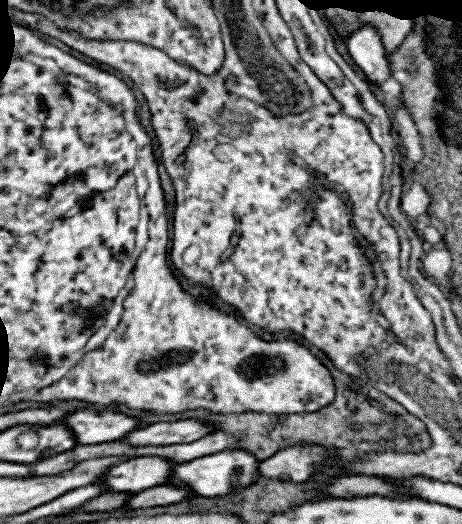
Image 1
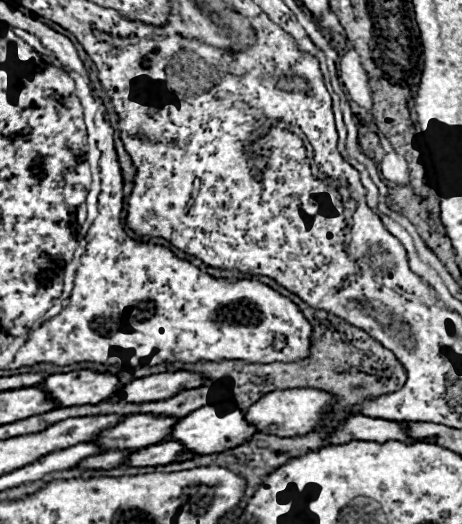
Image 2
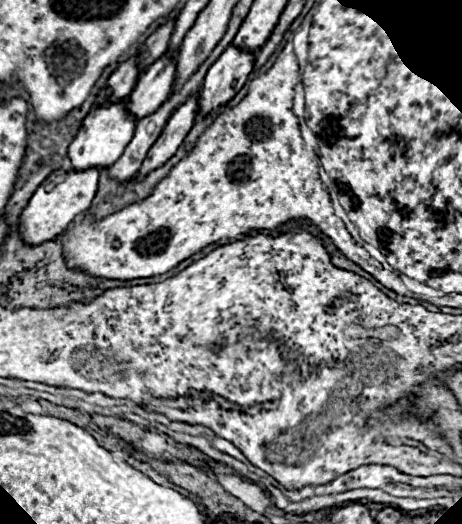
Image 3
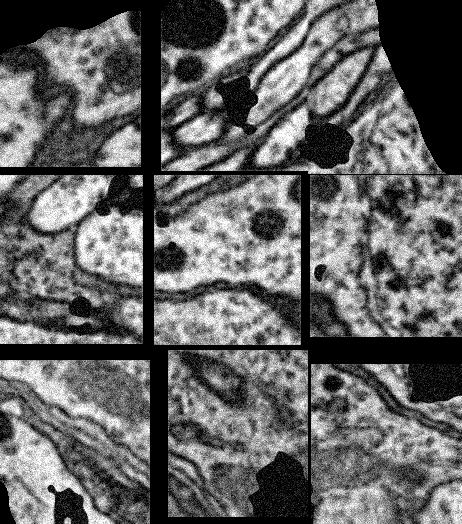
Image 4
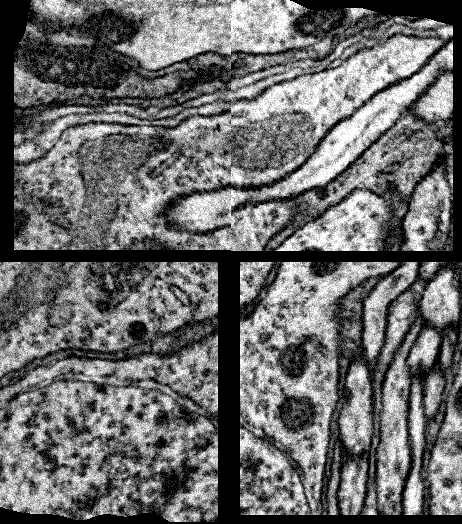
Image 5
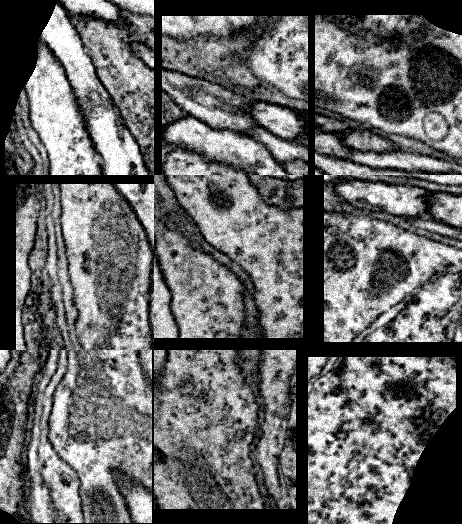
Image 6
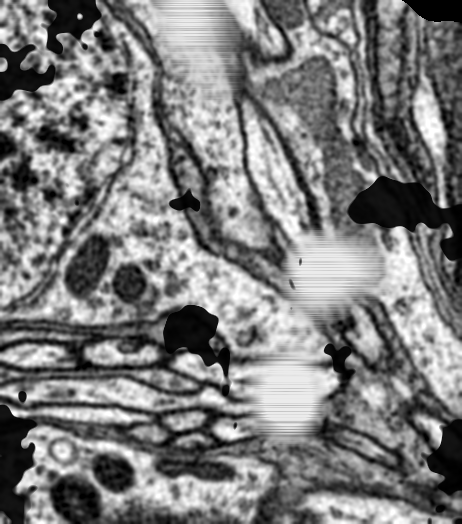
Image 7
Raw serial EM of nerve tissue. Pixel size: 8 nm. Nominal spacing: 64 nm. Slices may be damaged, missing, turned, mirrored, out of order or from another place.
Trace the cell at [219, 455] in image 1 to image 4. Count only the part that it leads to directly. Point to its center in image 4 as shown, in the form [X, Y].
[129, 147]

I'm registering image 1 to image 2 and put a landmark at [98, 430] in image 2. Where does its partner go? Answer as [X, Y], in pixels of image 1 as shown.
[120, 467]

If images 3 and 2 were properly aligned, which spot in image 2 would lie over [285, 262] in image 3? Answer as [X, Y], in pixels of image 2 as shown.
[180, 204]

